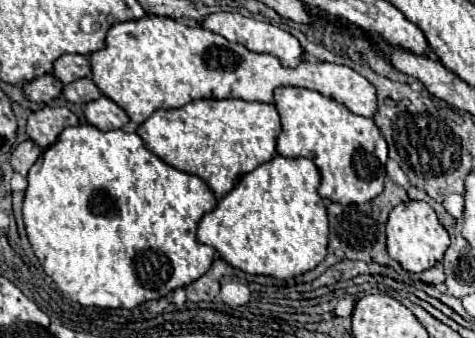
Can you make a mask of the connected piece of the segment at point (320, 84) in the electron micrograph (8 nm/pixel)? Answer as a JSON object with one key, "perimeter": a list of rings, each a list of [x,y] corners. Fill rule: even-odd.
{"perimeter":[[[152,16],[114,24],[106,34],[106,46],[88,54],[92,82],[114,100],[134,124],[142,124],[158,108],[180,108],[198,98],[242,98],[256,102],[274,102],[272,90],[278,86],[300,86],[316,90],[344,104],[350,112],[372,118],[376,114],[374,86],[348,66],[300,62],[296,68],[284,68],[270,54],[256,54],[242,44],[230,42],[202,26],[186,26],[172,18]]]}

